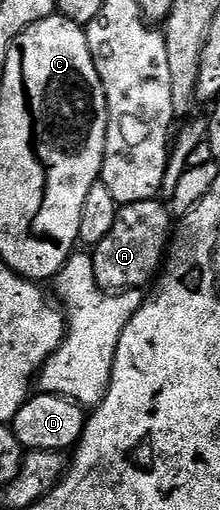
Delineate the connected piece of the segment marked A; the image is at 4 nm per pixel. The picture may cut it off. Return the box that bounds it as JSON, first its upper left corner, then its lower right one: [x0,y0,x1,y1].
[91,199,174,292]

